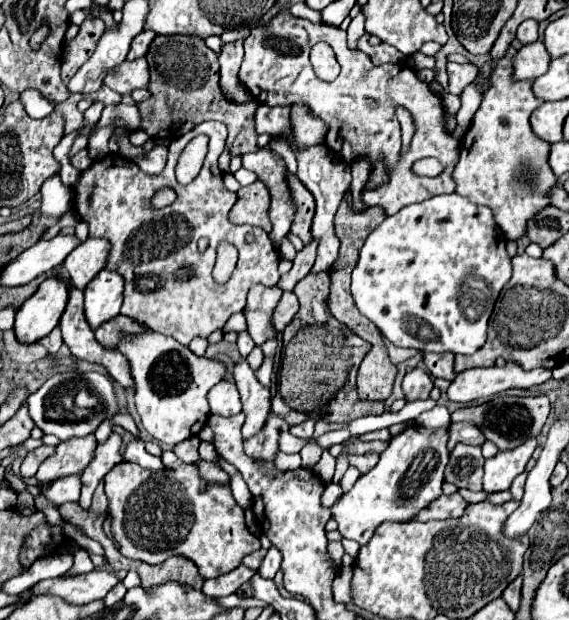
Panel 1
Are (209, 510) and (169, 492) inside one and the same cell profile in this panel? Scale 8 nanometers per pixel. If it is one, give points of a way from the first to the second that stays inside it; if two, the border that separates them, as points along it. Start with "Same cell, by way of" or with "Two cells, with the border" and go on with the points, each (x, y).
Same cell, by way of (208, 508)

